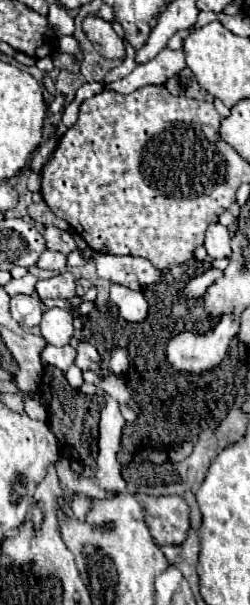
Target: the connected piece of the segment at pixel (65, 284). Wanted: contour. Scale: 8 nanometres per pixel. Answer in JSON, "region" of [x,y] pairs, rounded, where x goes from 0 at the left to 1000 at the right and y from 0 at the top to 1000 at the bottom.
{"region":[[[276,448],[220,455],[204,461],[180,461],[180,464],[148,464],[140,481],[164,494],[212,491],[212,494],[260,494],[268,498],[268,494],[292,494],[308,488],[300,484],[300,461]]]}

